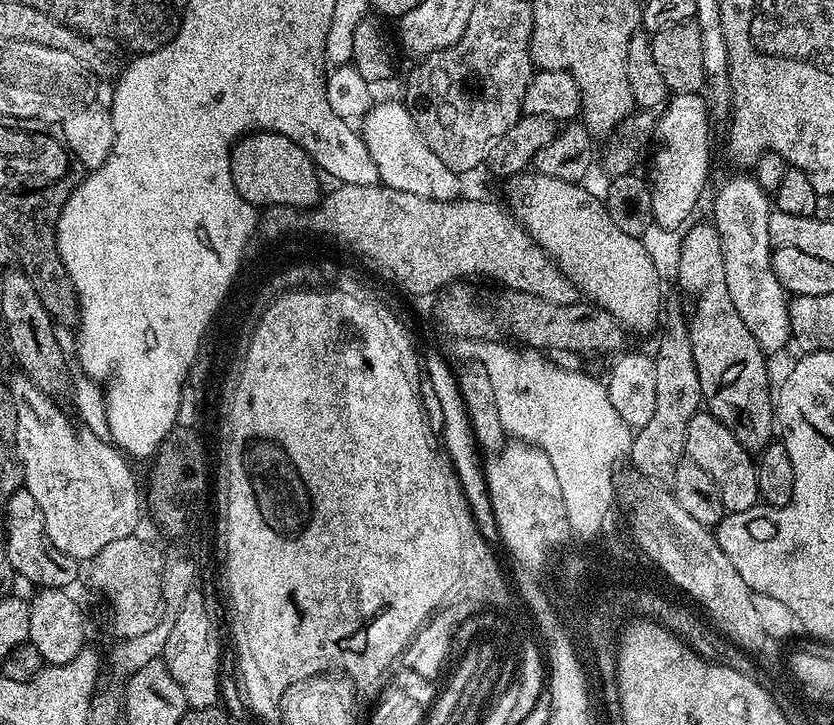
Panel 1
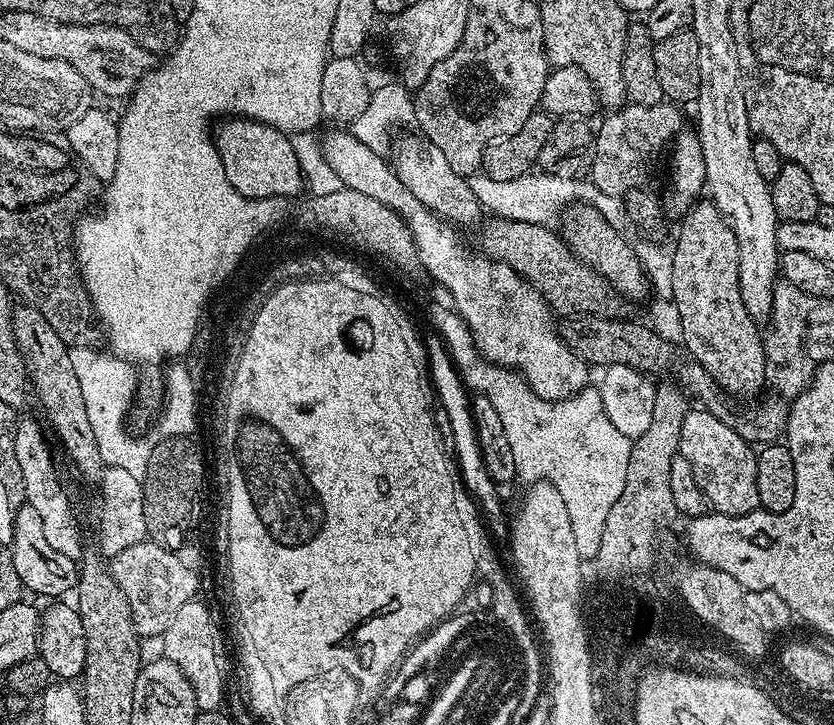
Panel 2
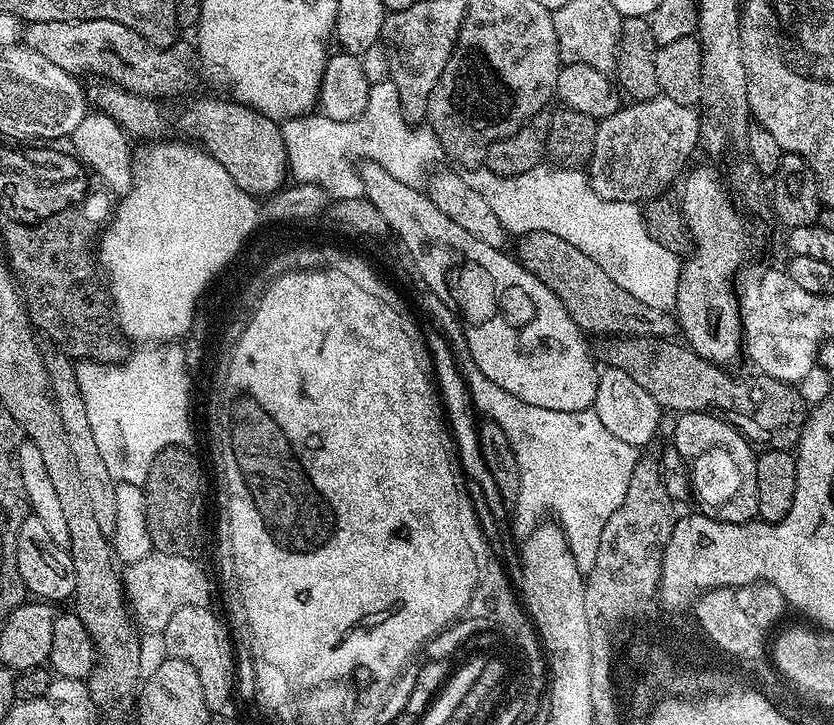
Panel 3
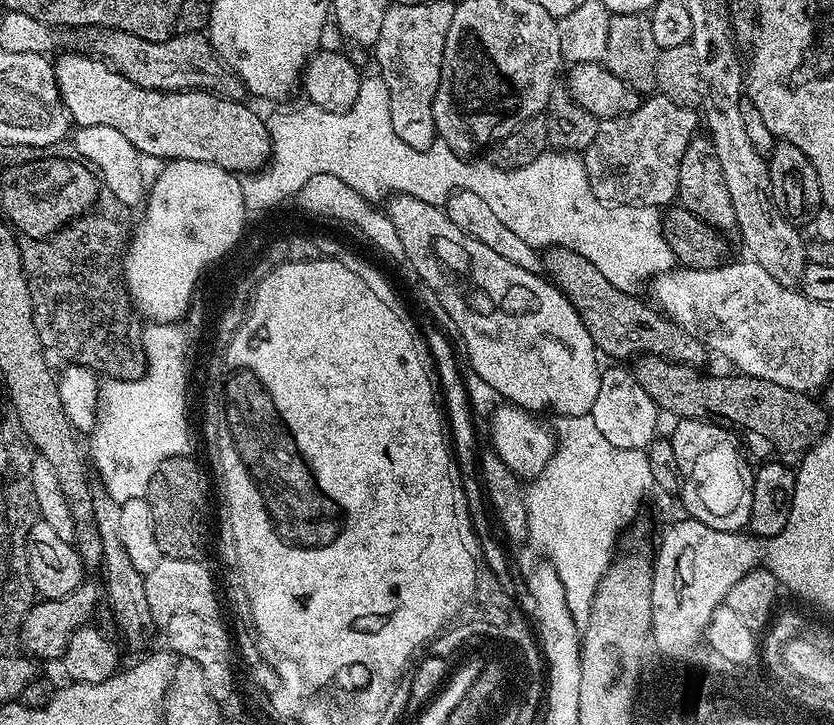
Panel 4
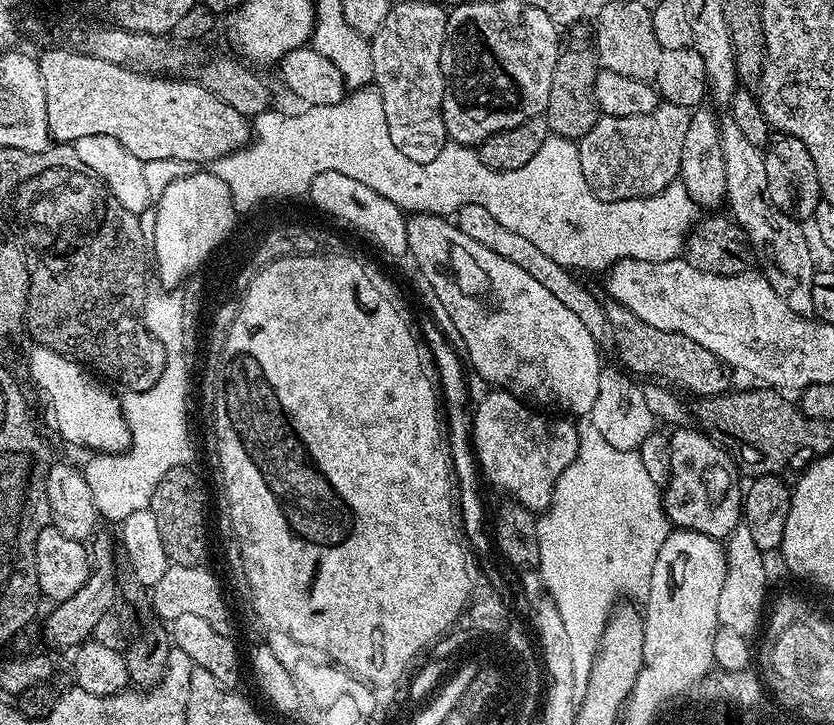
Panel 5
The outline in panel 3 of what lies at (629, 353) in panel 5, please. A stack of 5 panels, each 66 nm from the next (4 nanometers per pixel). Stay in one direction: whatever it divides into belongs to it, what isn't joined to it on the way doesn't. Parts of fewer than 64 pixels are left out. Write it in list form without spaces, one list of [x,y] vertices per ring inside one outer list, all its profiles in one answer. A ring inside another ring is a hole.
[[[525,232],[519,237],[520,245],[514,249],[520,265],[538,282],[550,286],[566,306],[570,318],[579,326],[581,332],[603,338],[623,338],[625,336],[662,336],[672,338],[677,335],[678,324],[669,313],[654,310],[654,306],[646,306],[646,302],[638,302],[634,294],[622,290],[594,258],[582,254],[578,246],[570,246],[566,238],[558,238],[558,234],[545,232]],[[672,319],[672,320],[671,320]]]

